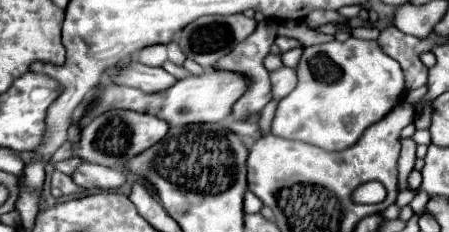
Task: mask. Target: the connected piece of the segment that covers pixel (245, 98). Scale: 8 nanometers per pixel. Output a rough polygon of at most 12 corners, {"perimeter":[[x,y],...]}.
{"perimeter":[[265,20],[239,42],[215,70],[237,72],[249,82],[233,104],[235,120],[255,122],[271,100],[263,58],[277,38]]}

